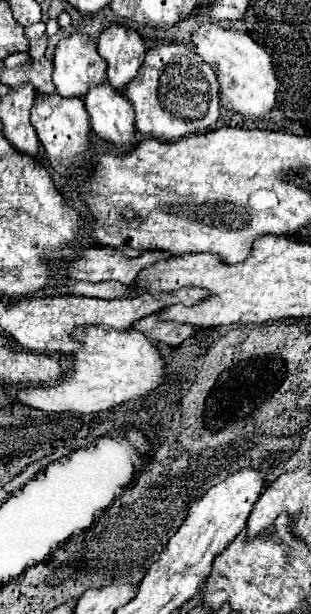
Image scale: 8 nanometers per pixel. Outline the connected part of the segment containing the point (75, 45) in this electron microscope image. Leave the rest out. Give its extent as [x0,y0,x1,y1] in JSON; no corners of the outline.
[54,33,106,97]

